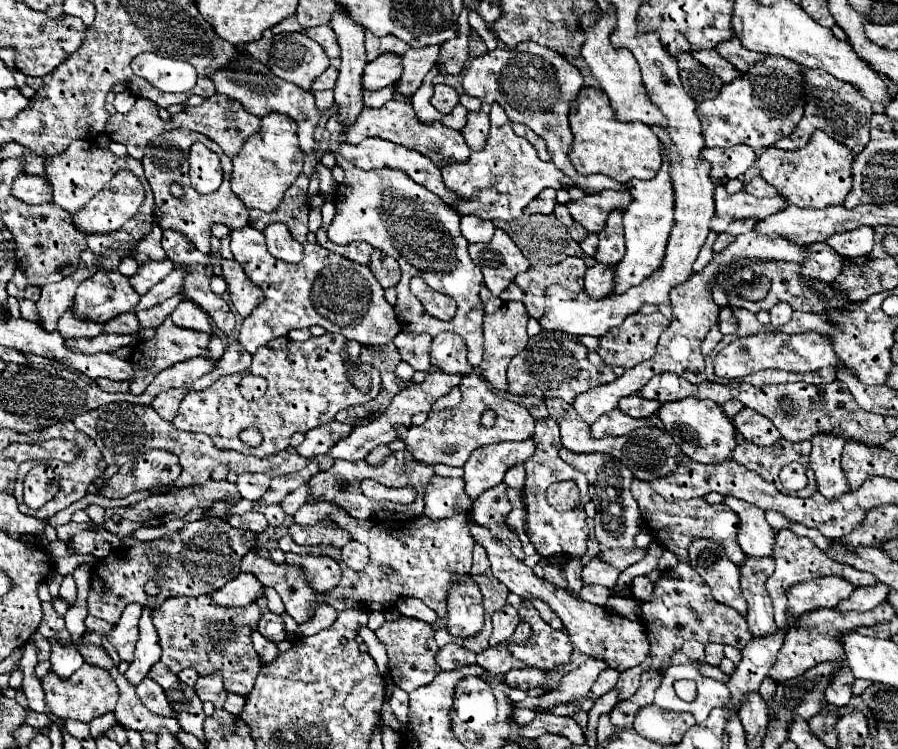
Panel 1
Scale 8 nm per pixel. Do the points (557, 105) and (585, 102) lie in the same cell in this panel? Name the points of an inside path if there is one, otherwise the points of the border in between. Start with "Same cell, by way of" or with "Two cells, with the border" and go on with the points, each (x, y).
Two cells, with the border (583, 86), (576, 99), (572, 101), (568, 115), (570, 129), (573, 133), (573, 147), (569, 152), (569, 160), (580, 175), (602, 174), (610, 178)

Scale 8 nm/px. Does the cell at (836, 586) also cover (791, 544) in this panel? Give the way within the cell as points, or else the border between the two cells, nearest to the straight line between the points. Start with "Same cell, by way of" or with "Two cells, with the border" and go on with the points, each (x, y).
Two cells, with the border (787, 595), (787, 590), (792, 588), (792, 585), (827, 576), (843, 577), (846, 581), (851, 582), (852, 585), (857, 587)

